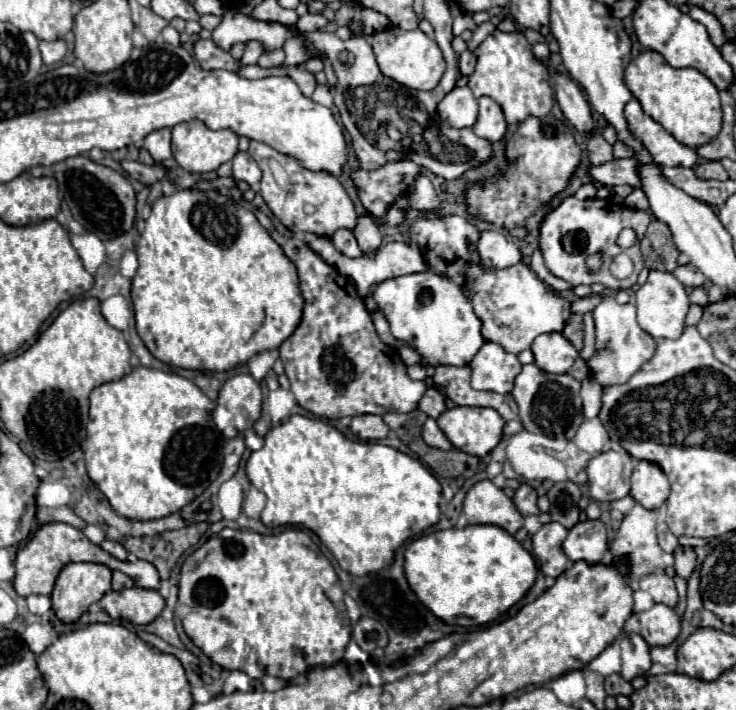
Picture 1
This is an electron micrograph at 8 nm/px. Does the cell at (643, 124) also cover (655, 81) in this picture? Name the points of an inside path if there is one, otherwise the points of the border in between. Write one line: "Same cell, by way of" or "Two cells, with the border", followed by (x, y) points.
Two cells, with the border (634, 98), (639, 101), (643, 111), (649, 117), (652, 117), (653, 121), (659, 123), (679, 143), (696, 150)

